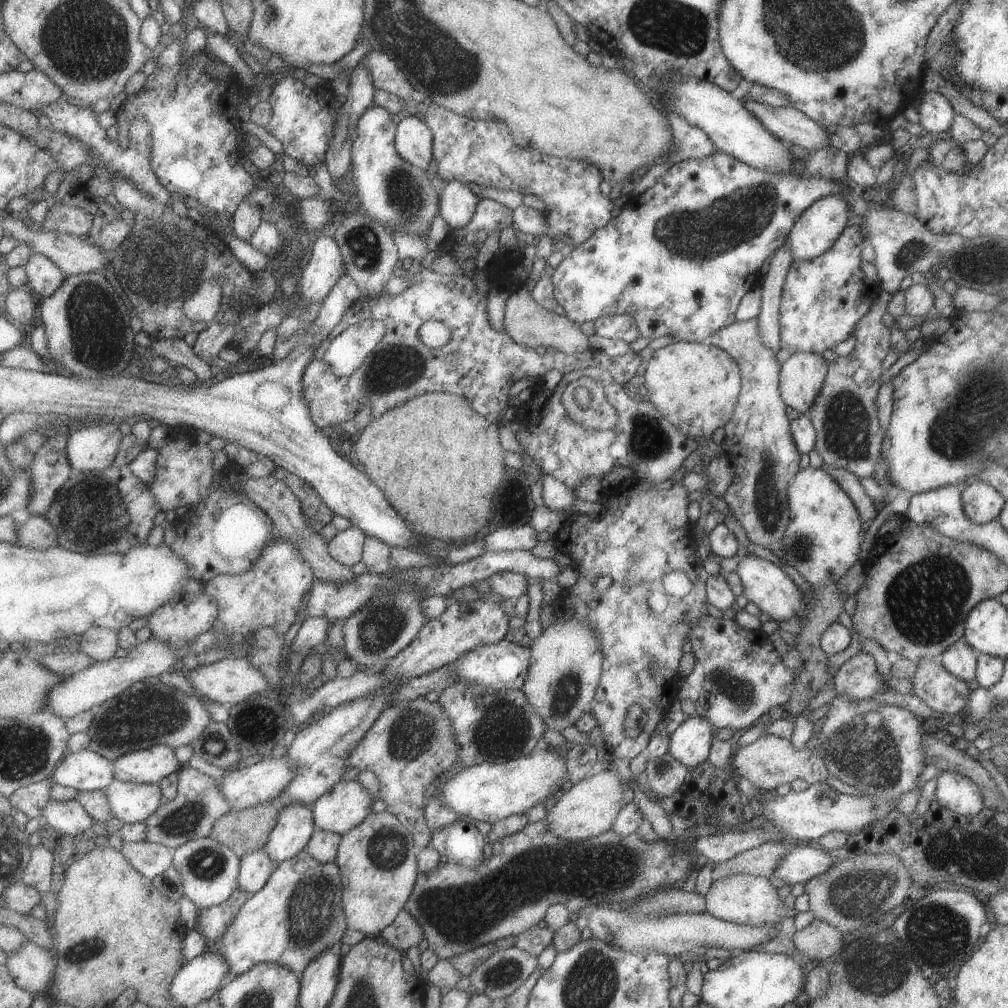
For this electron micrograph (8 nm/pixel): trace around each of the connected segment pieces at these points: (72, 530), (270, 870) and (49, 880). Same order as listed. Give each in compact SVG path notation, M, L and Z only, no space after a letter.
M112 466L107 470L76 471L64 484L47 518L60 534L60 546L67 550L83 553L90 557L110 554L127 554L135 547L148 545L156 527L156 516L163 509L157 504L150 484L139 478L131 466Z
M266 850L248 854L242 860L239 884L251 895L261 892L266 887L279 866Z
M45 845L33 848L33 858L23 881L41 892L53 891L56 856Z

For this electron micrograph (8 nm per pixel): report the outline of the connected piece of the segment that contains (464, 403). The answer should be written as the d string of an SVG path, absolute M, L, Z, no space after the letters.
M425 393L381 418L373 418L355 439L355 447L372 481L384 490L391 504L418 534L454 542L476 537L494 519L494 498L506 478L506 470L510 468L501 428L477 412L466 396Z

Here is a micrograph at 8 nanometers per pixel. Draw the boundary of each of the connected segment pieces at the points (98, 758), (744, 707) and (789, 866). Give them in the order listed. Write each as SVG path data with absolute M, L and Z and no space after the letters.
M91 749L69 753L52 778L56 783L78 791L105 791L116 780L115 762Z
M706 614L691 627L687 638L692 643L696 666L692 674L680 680L678 699L692 700L696 713L707 719L715 730L733 728L737 734L743 733L760 720L767 719L767 714L773 707L785 707L788 703L793 692L795 672L784 665L769 636L763 631L744 630L735 620L713 618Z
M796 846L780 858L773 870L773 877L790 886L804 884L813 877L825 874L836 861L826 850L820 851L818 846Z

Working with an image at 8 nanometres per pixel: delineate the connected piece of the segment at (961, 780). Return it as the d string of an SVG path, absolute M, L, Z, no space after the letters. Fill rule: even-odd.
M941 770L937 782L936 798L953 814L976 815L985 808L983 793L970 778Z

